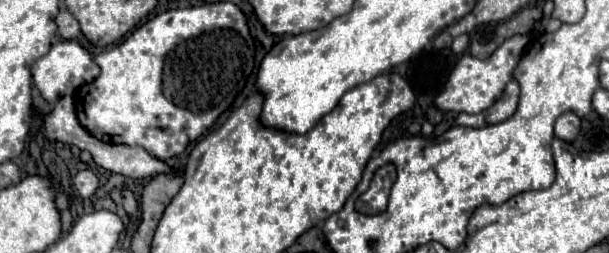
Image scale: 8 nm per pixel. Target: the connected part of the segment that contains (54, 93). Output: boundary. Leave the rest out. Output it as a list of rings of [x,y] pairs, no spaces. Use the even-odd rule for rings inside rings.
[[[56,41],[50,51],[36,59],[34,65],[32,65],[32,79],[34,79],[34,85],[38,87],[38,91],[42,93],[42,97],[46,101],[58,101],[62,95],[66,93],[74,93],[78,87],[82,87],[84,83],[90,83],[98,77],[100,73],[100,67],[92,61],[90,53],[76,41]]]

